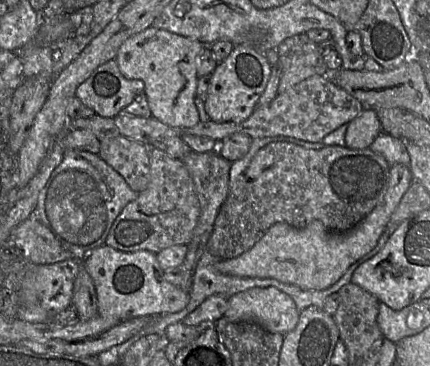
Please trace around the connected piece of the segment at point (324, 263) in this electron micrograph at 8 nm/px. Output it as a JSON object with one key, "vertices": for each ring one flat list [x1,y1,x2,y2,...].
{"vertices":[[394,164,389,168,388,189,382,201,356,226,345,232,332,232,319,220,304,228,295,228,285,222,272,225,263,237,245,253,226,260,219,260,215,268,222,274,248,278,272,278,302,290,325,290,335,284,357,260,373,250,386,229,387,223,413,180,408,166]]}

